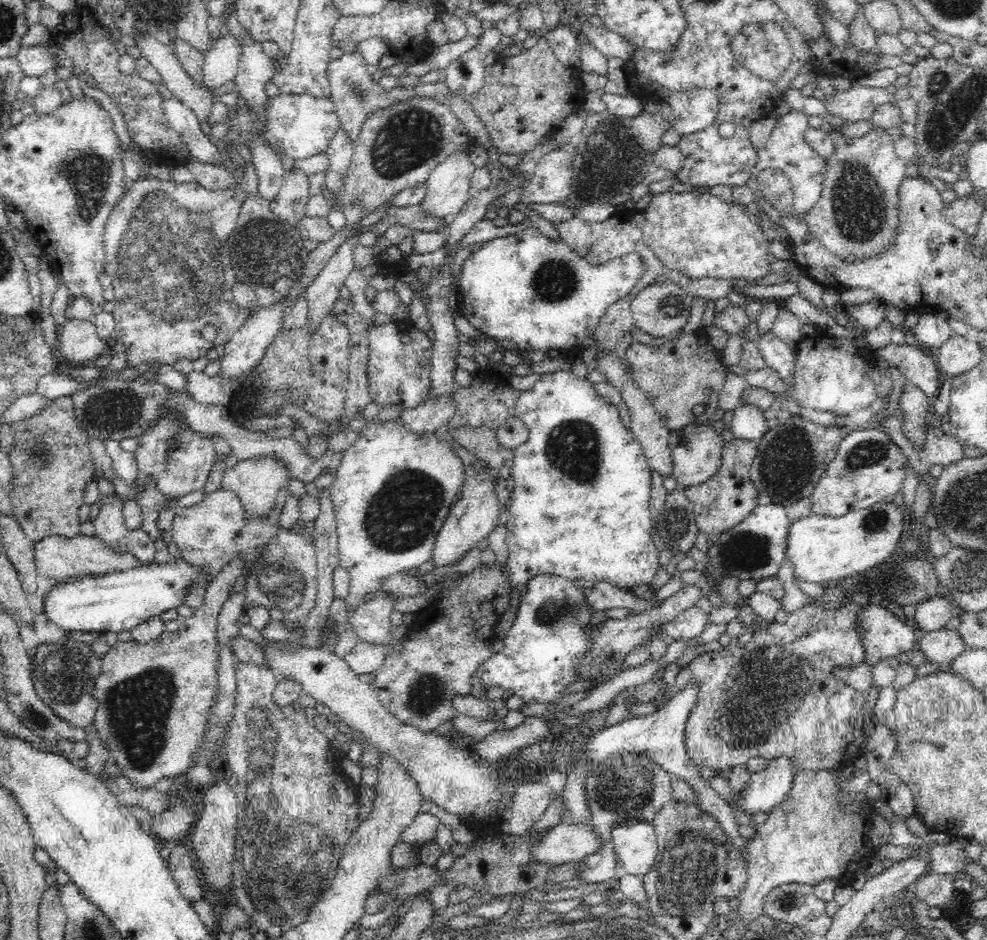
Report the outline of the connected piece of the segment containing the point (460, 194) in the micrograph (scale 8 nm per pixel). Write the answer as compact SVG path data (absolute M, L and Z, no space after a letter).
M472 148L470 150L458 149L431 170L425 181L428 192L419 204L424 212L449 218L453 217L466 204L466 200L470 198L470 178L476 170L476 166L470 161L470 151Z

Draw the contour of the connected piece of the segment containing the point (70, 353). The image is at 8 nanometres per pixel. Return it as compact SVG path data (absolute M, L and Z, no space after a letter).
M67 319L60 327L57 327L57 354L58 359L69 365L90 365L96 358L105 353L106 346L109 342L98 336L96 327L89 321L77 319Z

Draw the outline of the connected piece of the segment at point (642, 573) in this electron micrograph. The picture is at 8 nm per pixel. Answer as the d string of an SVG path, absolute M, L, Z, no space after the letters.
M560 370L552 374L542 374L540 380L535 383L532 390L526 392L518 400L518 408L515 409L514 417L519 418L528 427L528 440L514 449L514 460L512 460L511 477L514 479L514 490L510 493L509 522L507 523L506 544L509 550L507 565L509 566L509 577L511 585L525 584L531 578L539 574L557 574L558 576L578 580L606 581L622 590L631 590L641 584L649 584L656 576L658 570L658 553L661 546L652 538L652 520L648 500L652 488L652 469L644 454L641 442L635 437L631 429L626 428L620 418L619 407L600 397L594 386L587 379L580 380L573 372Z

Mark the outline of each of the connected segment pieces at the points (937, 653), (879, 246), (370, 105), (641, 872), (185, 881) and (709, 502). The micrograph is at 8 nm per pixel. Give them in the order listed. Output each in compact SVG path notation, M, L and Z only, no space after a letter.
M945 626L922 633L917 646L923 651L926 660L947 666L965 649L964 639L958 630L948 630Z
M873 126L870 132L859 138L844 137L840 128L831 132L835 149L825 159L824 180L821 183L821 197L810 208L808 214L802 216L810 233L836 258L856 258L865 260L884 253L899 234L900 219L898 214L898 198L900 182L906 178L908 163L899 159L894 150L896 140L886 133L886 129Z
M359 48L352 53L343 53L336 59L330 59L328 63L328 82L330 83L330 97L336 107L336 114L339 116L339 123L344 131L350 135L352 143L355 144L360 134L364 119L381 107L390 106L393 102L406 100L411 96L422 96L424 94L406 94L406 88L396 87L392 90L385 90L382 86L372 80L372 70L368 67L366 60L362 57Z
M634 820L612 830L617 859L627 874L644 877L651 874L659 850L652 822Z
M186 844L174 846L174 849L171 850L168 866L180 894L183 894L189 903L204 898L203 883L197 870L198 867L196 867L196 859Z
M734 438L724 442L721 452L722 464L718 472L706 482L684 490L693 504L698 529L707 536L716 537L722 532L734 529L749 516L761 500L766 500L759 496L756 485L749 479L750 464L756 456L756 448L758 448L758 441Z

